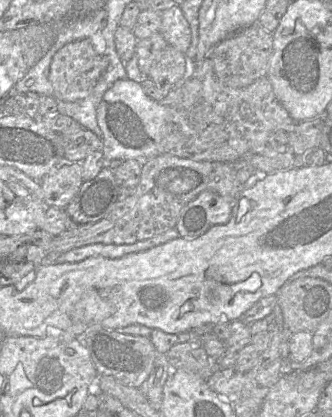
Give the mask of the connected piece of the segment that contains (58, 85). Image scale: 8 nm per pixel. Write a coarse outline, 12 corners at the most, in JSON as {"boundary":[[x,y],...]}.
{"boundary":[[89,40],[54,54],[56,101],[89,96],[107,66]]}

